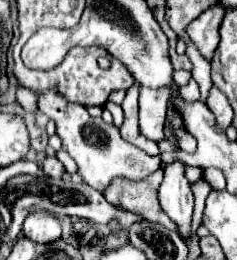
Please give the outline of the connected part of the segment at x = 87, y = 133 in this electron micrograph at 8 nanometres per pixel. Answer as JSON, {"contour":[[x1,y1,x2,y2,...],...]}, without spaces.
{"contour":[[54,90,38,96,38,110,56,122,58,136,62,138,62,148,66,148,66,152,78,164,78,176,98,192,104,192,114,178,144,180,162,166,158,156,150,156,134,144,122,140,120,130,114,124,106,124,102,118,92,118,82,104,66,102]]}

